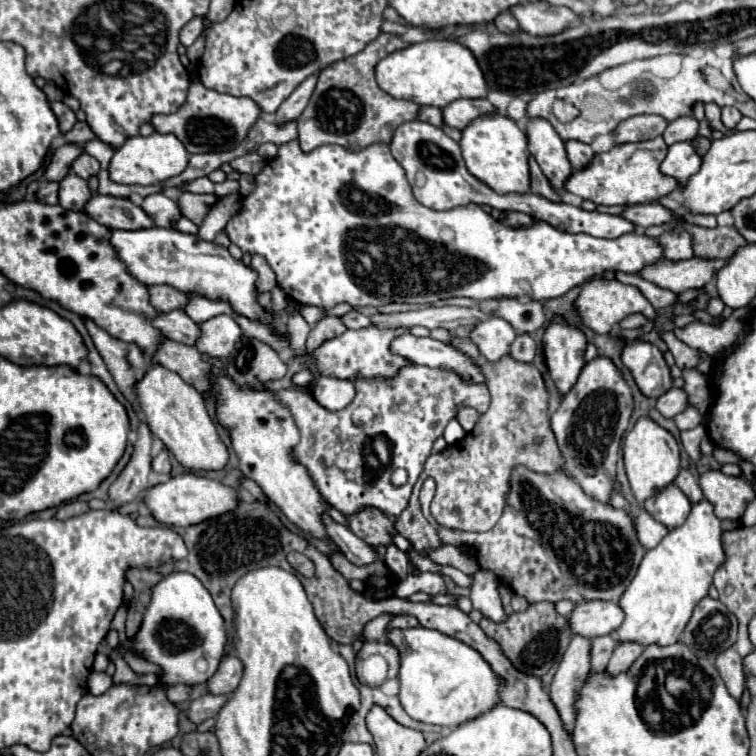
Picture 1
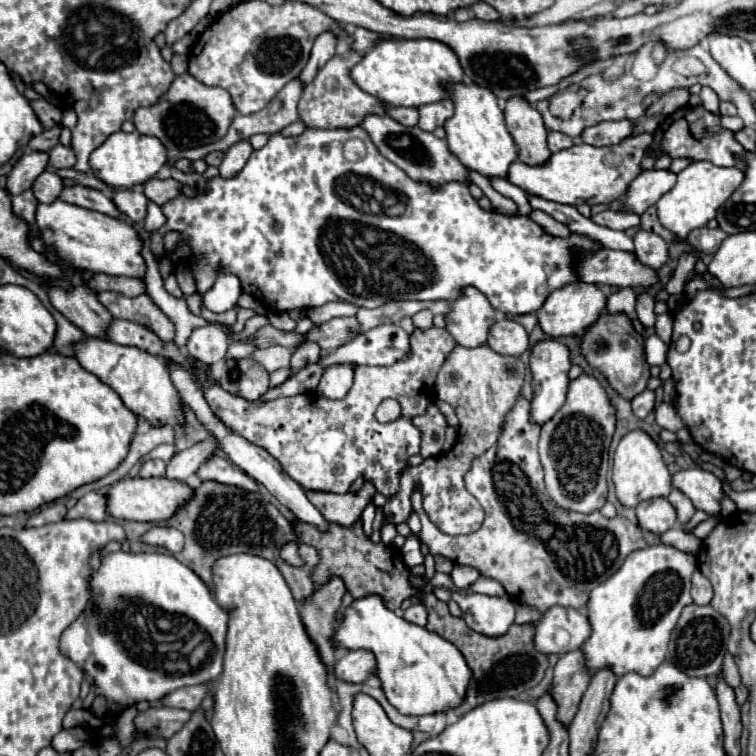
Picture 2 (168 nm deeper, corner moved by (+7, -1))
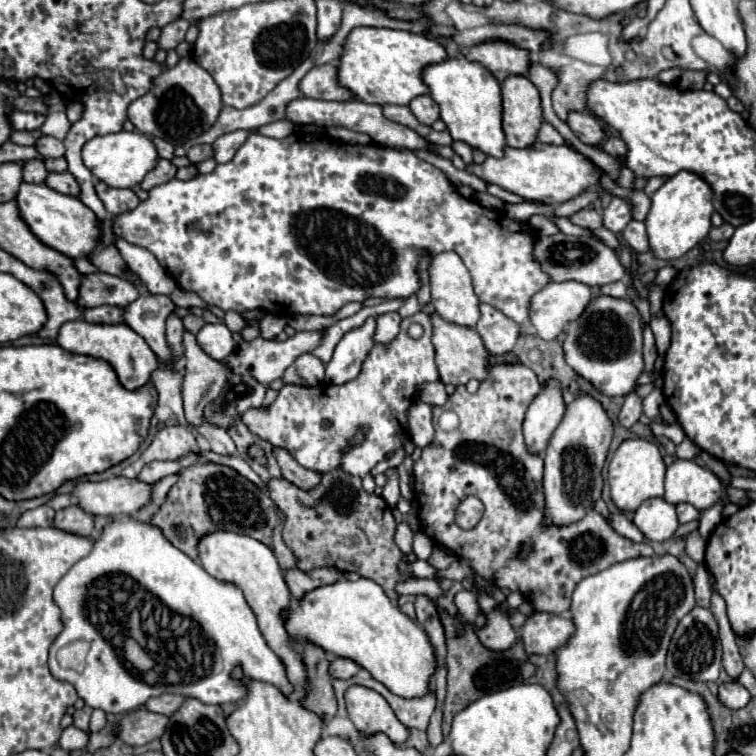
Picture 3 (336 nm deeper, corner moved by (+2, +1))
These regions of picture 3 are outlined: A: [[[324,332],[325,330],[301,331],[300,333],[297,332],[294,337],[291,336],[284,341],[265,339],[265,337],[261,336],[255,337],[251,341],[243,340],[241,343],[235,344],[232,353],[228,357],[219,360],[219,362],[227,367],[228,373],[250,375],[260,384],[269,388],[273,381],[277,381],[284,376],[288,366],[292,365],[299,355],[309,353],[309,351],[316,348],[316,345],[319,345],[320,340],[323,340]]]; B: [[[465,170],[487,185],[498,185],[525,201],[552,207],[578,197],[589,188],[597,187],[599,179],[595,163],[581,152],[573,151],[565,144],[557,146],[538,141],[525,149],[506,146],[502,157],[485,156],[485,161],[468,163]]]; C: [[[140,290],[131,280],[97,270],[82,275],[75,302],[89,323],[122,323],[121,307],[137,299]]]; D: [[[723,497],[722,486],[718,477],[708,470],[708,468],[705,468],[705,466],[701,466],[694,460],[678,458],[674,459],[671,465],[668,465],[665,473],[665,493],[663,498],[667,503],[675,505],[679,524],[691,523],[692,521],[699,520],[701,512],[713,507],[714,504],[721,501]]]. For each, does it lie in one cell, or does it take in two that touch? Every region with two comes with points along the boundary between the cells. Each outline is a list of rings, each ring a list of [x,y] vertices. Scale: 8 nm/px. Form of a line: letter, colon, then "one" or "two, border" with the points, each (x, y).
A: one
B: one
C: two, border (120, 308), (114, 304), (98, 304), (96, 306), (86, 306), (82, 309)
D: two, border (675, 506), (680, 502), (688, 502), (701, 511)

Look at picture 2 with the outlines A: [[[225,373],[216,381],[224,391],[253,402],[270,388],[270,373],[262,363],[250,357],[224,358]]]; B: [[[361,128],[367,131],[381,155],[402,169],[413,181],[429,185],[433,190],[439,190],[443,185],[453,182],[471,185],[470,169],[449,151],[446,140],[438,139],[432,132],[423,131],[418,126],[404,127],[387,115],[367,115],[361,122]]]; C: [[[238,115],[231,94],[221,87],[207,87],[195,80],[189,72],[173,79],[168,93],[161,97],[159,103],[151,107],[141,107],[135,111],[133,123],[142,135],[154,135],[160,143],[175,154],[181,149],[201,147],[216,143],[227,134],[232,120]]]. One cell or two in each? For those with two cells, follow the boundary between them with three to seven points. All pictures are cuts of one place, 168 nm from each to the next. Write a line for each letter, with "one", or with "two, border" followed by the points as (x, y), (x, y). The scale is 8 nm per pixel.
A: one
B: one
C: one

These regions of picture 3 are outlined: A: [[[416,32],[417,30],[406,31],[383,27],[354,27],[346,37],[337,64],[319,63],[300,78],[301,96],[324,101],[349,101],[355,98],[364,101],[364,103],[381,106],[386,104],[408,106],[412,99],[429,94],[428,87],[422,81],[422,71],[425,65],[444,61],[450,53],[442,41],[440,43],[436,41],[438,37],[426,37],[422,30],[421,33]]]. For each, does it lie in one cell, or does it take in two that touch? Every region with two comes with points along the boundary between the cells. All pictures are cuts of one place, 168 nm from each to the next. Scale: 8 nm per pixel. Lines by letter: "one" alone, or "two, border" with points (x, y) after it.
A: two, border (337, 64), (337, 82), (354, 97)

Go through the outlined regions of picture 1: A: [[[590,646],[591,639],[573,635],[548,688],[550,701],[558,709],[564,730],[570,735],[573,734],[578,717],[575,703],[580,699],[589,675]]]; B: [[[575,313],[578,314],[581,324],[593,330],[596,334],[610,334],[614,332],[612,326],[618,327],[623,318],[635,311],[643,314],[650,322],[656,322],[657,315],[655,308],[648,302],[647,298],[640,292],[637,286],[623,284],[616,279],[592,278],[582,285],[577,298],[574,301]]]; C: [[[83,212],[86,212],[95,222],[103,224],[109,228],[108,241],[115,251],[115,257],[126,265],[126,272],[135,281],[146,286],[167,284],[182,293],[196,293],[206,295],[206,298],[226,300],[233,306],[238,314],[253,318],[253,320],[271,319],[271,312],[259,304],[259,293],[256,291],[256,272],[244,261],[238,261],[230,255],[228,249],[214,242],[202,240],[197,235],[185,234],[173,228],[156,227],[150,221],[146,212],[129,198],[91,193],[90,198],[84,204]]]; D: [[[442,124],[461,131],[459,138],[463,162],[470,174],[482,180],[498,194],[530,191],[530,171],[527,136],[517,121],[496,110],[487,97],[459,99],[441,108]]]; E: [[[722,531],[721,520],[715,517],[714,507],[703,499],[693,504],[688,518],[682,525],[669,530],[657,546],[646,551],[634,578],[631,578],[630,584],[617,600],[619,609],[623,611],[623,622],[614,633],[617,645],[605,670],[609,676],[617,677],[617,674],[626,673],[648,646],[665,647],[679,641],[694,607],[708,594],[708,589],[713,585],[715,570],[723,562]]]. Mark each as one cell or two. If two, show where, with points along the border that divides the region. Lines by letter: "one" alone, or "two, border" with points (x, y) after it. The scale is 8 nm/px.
A: one
B: one
C: two, border (153, 225), (141, 229), (119, 229), (114, 226), (109, 229)
D: two, border (495, 109), (478, 115), (461, 131)
E: two, border (617, 645), (624, 641), (630, 641), (638, 644), (642, 649)

